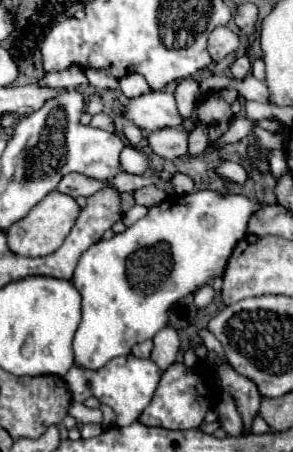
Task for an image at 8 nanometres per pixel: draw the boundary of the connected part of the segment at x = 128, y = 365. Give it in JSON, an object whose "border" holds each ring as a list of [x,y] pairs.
{"border":[[[125,355],[125,357],[111,359],[99,371],[91,371],[81,365],[73,365],[67,371],[67,375],[63,377],[63,381],[67,383],[67,389],[73,397],[73,401],[83,403],[87,397],[97,397],[99,403],[109,405],[115,411],[117,425],[125,427],[125,425],[135,423],[139,419],[139,415],[143,413],[143,409],[151,403],[153,393],[161,381],[161,375],[163,375],[163,371],[151,359],[137,359],[133,355]]]}

